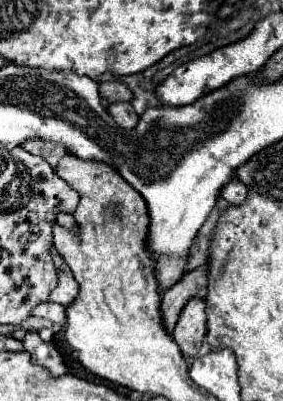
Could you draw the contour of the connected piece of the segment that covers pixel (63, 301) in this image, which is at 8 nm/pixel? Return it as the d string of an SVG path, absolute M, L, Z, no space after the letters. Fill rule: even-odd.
M52 247L50 249L50 255L52 255L52 261L54 261L54 267L58 271L58 285L56 289L52 291L50 295L50 301L52 303L60 303L60 305L68 305L76 299L78 295L78 283L70 271L70 267L64 263L64 259L60 257L60 253Z

